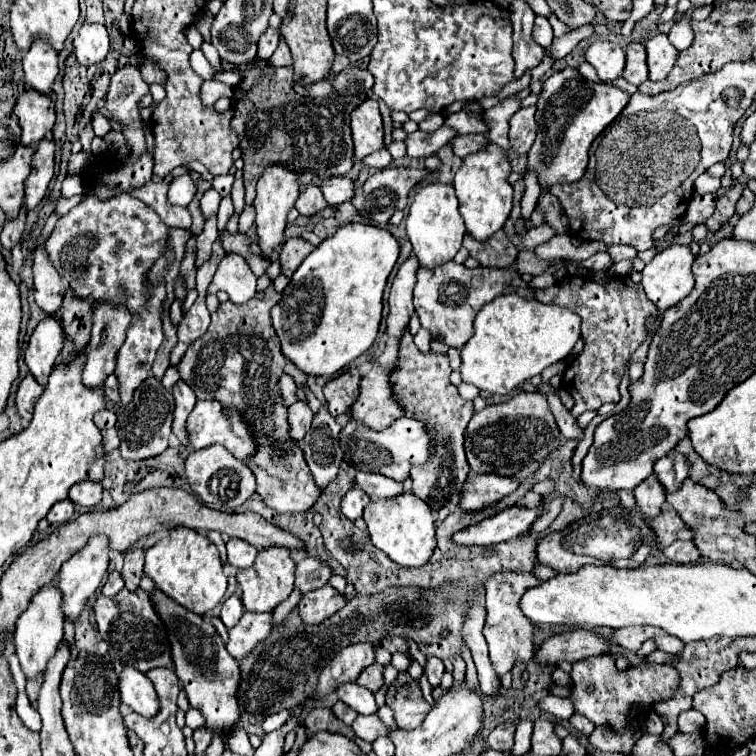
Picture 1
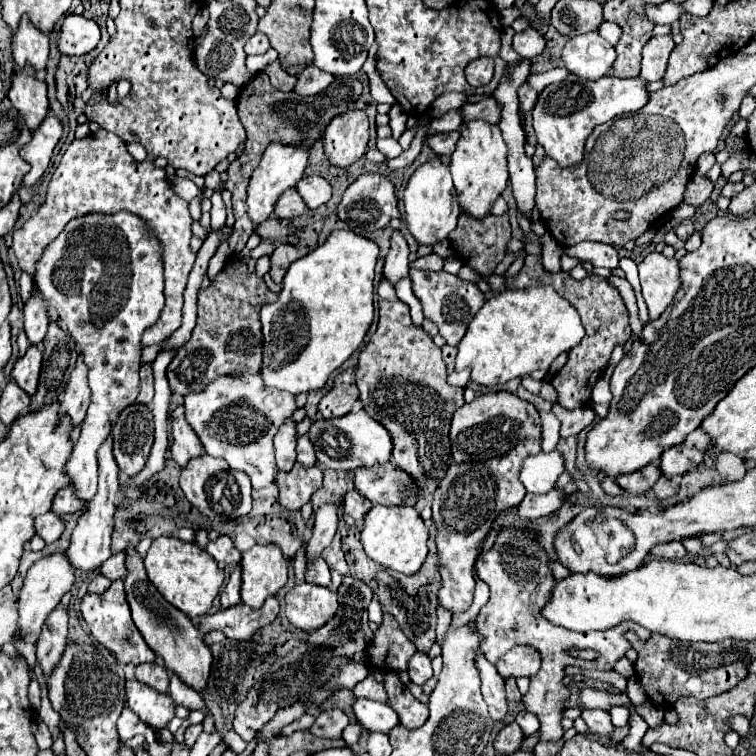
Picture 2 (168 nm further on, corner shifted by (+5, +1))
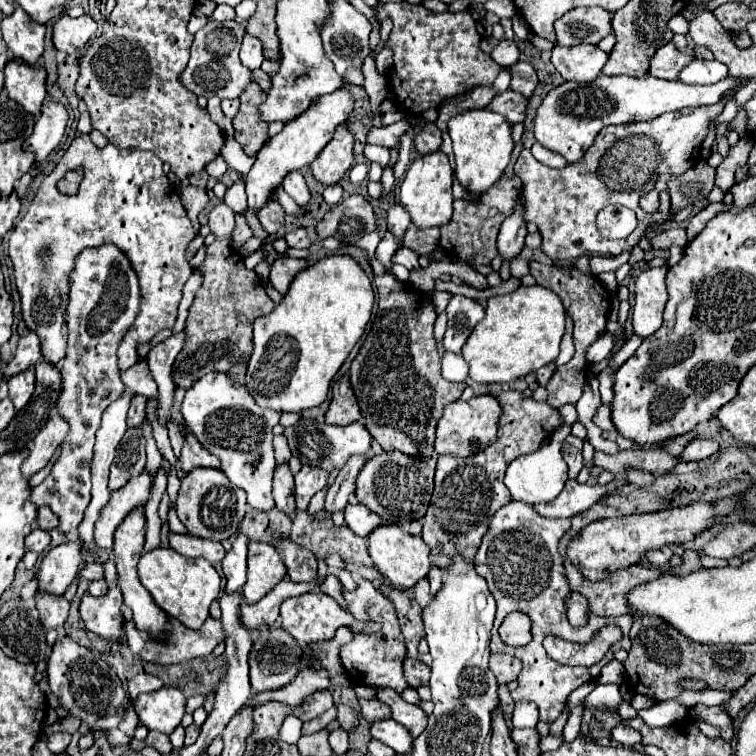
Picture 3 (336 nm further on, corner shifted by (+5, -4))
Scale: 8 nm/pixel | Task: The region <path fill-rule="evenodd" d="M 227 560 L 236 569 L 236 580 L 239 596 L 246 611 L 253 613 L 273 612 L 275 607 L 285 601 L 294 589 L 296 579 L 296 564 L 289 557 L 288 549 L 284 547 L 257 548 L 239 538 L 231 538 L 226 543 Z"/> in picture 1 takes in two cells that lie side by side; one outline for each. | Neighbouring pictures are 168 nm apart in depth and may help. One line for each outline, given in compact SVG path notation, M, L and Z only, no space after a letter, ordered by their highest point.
M231 538L226 543L227 560L229 565L236 569L247 569L253 567L259 553L257 548L239 538Z
M284 547L262 549L259 550L253 567L236 571L237 592L246 611L253 613L273 612L279 603L291 595L296 579L296 564L289 555L289 550Z

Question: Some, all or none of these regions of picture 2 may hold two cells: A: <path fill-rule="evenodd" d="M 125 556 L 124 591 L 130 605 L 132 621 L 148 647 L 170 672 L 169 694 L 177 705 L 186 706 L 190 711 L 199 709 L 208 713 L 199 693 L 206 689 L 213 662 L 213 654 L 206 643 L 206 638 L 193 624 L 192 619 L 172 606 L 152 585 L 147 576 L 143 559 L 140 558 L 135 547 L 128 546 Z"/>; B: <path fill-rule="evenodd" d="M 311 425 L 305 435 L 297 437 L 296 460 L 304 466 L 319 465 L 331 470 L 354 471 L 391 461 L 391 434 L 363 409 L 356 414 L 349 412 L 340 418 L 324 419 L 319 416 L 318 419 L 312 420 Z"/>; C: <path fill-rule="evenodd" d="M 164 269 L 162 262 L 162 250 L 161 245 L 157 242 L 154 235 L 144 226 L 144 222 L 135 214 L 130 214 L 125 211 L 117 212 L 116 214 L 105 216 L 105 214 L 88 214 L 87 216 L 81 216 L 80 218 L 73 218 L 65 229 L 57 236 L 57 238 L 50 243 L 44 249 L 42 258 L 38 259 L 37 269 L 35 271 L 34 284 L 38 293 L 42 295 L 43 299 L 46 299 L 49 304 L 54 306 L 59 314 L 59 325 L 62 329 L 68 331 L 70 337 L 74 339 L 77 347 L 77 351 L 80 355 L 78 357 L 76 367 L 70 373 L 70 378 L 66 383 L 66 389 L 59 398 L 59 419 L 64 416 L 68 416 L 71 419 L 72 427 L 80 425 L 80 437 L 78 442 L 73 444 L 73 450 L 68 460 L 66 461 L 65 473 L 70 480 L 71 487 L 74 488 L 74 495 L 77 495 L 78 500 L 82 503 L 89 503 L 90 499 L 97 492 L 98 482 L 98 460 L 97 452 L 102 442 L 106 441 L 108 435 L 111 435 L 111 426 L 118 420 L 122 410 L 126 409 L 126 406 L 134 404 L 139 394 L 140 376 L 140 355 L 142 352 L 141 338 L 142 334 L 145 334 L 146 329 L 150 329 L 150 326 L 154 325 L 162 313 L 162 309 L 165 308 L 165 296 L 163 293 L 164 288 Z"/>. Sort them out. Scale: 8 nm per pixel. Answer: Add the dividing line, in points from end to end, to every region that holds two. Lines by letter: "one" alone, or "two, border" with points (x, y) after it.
A: two, border (170, 672), (175, 673), (198, 691)
B: two, border (305, 435), (312, 443), (317, 464)
C: two, border (80, 355), (87, 367), (87, 386), (90, 395), (84, 417), (79, 424)

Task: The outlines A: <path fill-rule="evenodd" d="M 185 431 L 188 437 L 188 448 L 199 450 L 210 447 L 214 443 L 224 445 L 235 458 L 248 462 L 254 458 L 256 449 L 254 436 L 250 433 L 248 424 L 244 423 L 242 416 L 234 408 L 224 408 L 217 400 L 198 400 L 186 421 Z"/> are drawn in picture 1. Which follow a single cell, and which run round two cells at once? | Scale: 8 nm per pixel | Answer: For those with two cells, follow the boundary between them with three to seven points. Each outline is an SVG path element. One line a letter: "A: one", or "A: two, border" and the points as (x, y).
A: one

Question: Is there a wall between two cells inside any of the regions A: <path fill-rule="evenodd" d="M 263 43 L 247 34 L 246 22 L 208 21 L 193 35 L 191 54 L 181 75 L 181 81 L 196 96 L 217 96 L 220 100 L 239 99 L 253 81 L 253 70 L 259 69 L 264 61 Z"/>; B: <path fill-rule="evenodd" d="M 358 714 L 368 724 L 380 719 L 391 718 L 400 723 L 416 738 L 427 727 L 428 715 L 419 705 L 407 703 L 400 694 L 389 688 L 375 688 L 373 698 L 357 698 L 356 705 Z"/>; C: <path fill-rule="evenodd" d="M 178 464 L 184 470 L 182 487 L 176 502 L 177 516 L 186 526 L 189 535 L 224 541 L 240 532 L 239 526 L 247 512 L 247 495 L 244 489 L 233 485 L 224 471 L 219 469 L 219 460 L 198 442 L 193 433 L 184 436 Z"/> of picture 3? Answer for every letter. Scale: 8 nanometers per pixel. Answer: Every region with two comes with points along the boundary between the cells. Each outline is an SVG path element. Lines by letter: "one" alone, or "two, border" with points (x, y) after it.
A: two, border (247, 34), (243, 37), (238, 56), (239, 60), (252, 70)
B: two, border (374, 697), (381, 700), (390, 709), (391, 717)
C: two, border (218, 468), (195, 466), (185, 474)

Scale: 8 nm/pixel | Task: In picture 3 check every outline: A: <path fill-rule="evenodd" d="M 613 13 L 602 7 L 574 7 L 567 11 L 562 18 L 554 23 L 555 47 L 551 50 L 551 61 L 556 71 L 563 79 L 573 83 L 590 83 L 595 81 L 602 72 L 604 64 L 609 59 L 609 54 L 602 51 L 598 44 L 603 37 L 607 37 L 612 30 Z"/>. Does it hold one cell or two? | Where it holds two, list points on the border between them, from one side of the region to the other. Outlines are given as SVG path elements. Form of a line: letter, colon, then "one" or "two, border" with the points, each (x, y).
A: two, border (596, 44), (580, 42), (570, 46), (556, 45)

